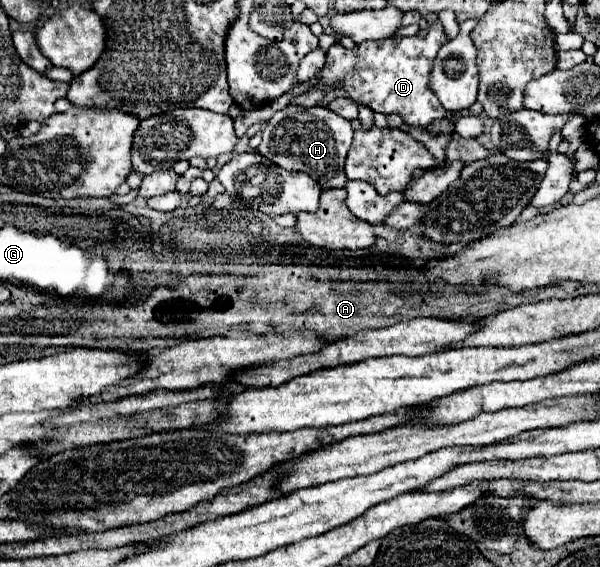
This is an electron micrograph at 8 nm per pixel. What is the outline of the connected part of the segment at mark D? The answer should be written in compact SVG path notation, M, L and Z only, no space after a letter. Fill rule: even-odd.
M440 22L432 24L428 30L420 30L410 38L388 38L380 42L362 42L356 50L346 50L342 44L334 44L326 52L326 66L322 70L324 84L342 84L348 96L370 106L374 112L400 114L404 122L414 128L424 128L432 120L446 118L446 110L440 108L436 96L428 88L428 72L436 52L448 38ZM370 70L370 74L368 74Z

